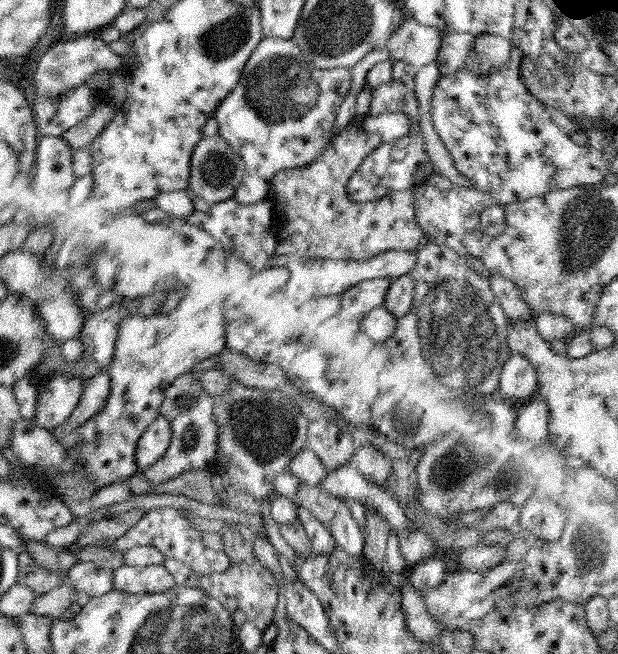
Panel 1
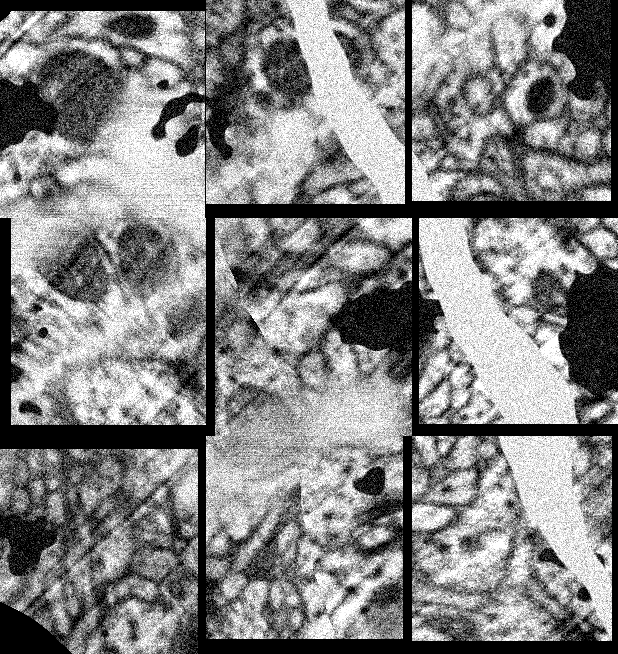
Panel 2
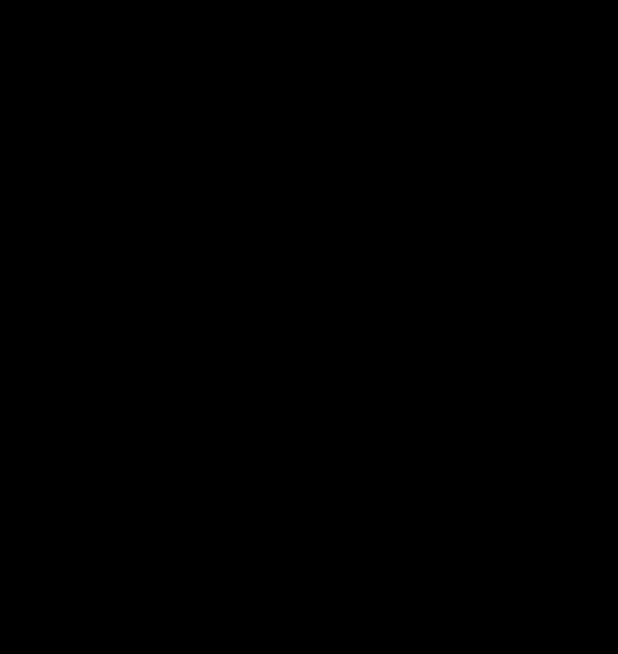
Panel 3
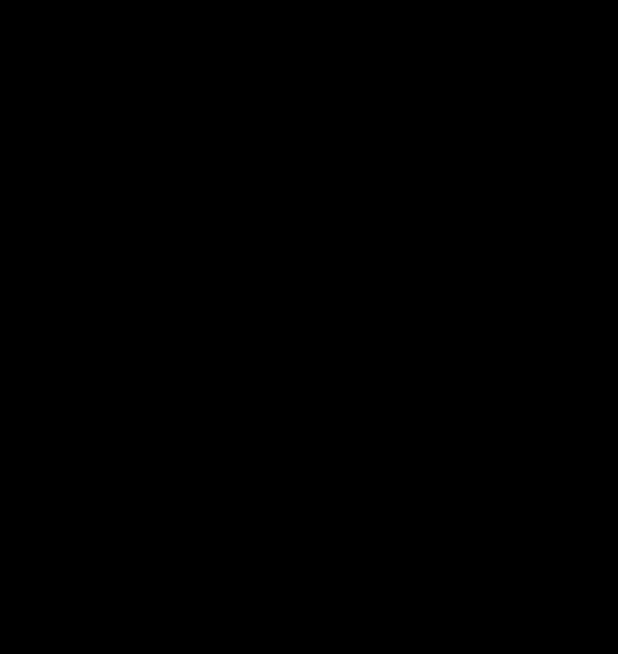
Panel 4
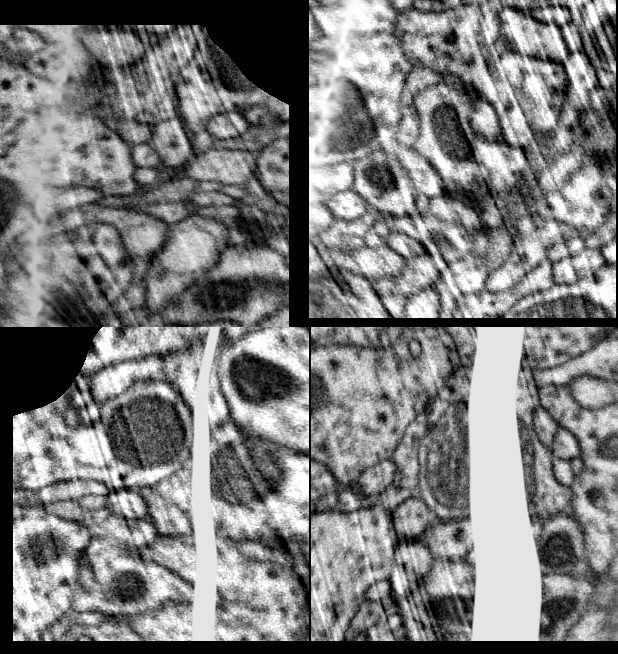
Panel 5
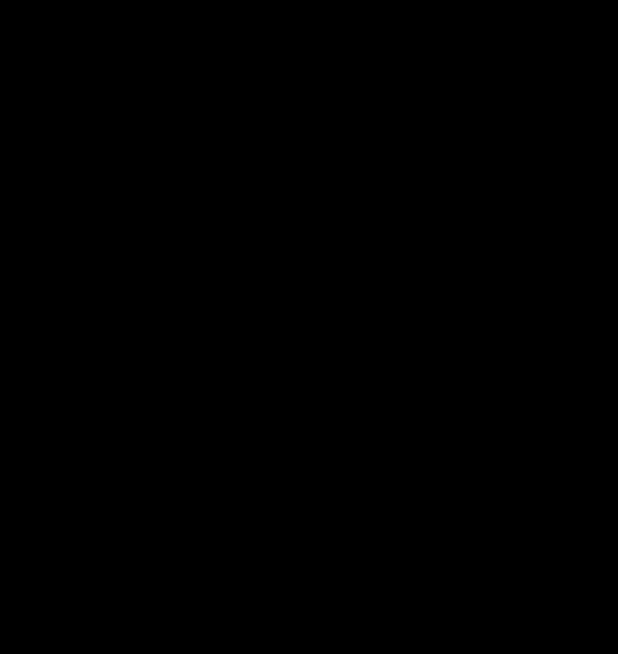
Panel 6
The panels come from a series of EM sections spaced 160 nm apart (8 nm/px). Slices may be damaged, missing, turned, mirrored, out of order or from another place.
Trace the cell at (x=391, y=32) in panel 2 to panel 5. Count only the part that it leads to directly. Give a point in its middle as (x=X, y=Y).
(x=53, y=200)

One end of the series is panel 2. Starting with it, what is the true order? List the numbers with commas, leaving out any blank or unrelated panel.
2, 5, 1

